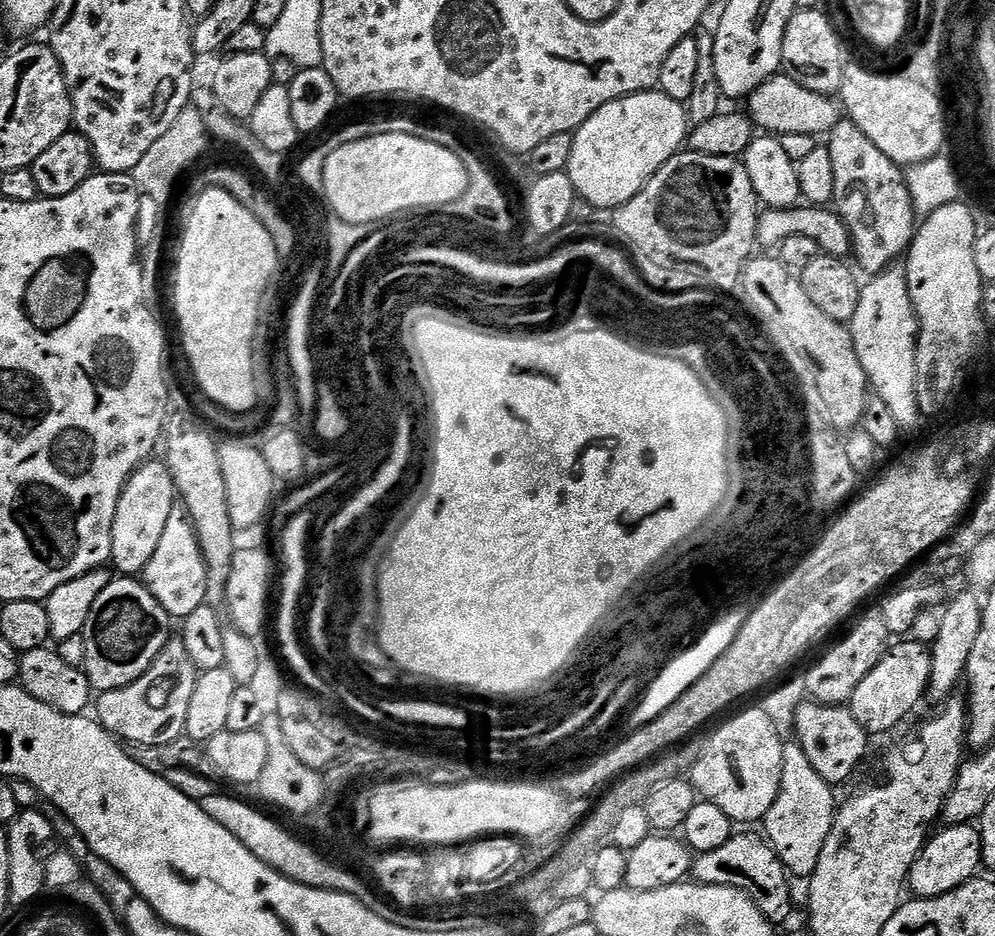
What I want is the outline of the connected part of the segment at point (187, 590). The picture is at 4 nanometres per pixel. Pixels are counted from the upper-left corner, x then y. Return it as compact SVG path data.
M173 510L170 519L166 521L166 530L162 530L162 542L158 542L158 550L154 550L154 558L146 562L142 573L142 582L158 598L162 610L166 610L173 618L183 618L194 614L198 606L202 606L208 600L208 563L200 549L200 543L196 537L196 527L183 511Z

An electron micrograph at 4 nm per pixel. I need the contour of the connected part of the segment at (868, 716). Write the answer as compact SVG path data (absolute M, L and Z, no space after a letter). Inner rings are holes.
M910 638L905 639L905 644L893 643L884 656L858 682L858 690L854 690L850 707L858 726L862 726L873 737L896 728L916 707L920 699L925 699L930 682L930 670L932 669L932 653L929 645L919 644Z

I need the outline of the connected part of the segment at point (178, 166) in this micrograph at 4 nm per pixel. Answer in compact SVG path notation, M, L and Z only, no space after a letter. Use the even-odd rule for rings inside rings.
M189 104L175 118L170 130L162 134L158 141L150 146L145 157L138 162L138 166L130 174L141 197L147 201L149 199L160 208L164 207L169 202L182 172L203 156L207 144L210 144L210 137L205 126L205 119L196 107Z

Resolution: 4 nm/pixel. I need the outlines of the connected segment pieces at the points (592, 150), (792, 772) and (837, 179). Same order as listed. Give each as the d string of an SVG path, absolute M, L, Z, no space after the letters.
M659 90L624 96L602 106L583 126L576 129L572 137L570 162L566 171L573 183L573 190L577 197L592 203L596 210L621 208L626 202L630 202L630 198L634 198L634 194L641 192L645 182L670 157L685 147L689 131L690 123L685 105Z
M795 742L785 743L782 787L778 798L774 798L774 806L770 806L764 815L762 832L783 862L784 869L793 877L812 877L818 866L818 858L822 858L822 846L826 846L838 807L838 799L832 792L835 792L833 785L827 784L822 774L810 766L810 758L806 758L802 746Z
M847 118L840 119L835 126L832 127L832 131L827 133L826 147L830 150L830 159L834 165L834 198L832 204L834 205L834 211L842 218L842 222L846 226L846 230L850 234L852 239L851 255L856 256L854 264L861 273L868 272L867 274L875 274L877 272L883 272L897 263L896 259L903 257L907 253L908 249L912 246L912 238L916 235L918 227L918 213L915 206L912 204L912 195L908 189L908 181L905 173L902 171L901 165L895 164L890 158L886 158L886 154L882 154L882 150L878 150L878 146L874 146L874 142L870 142L870 138L866 138L866 134L862 134L862 130L852 120Z

